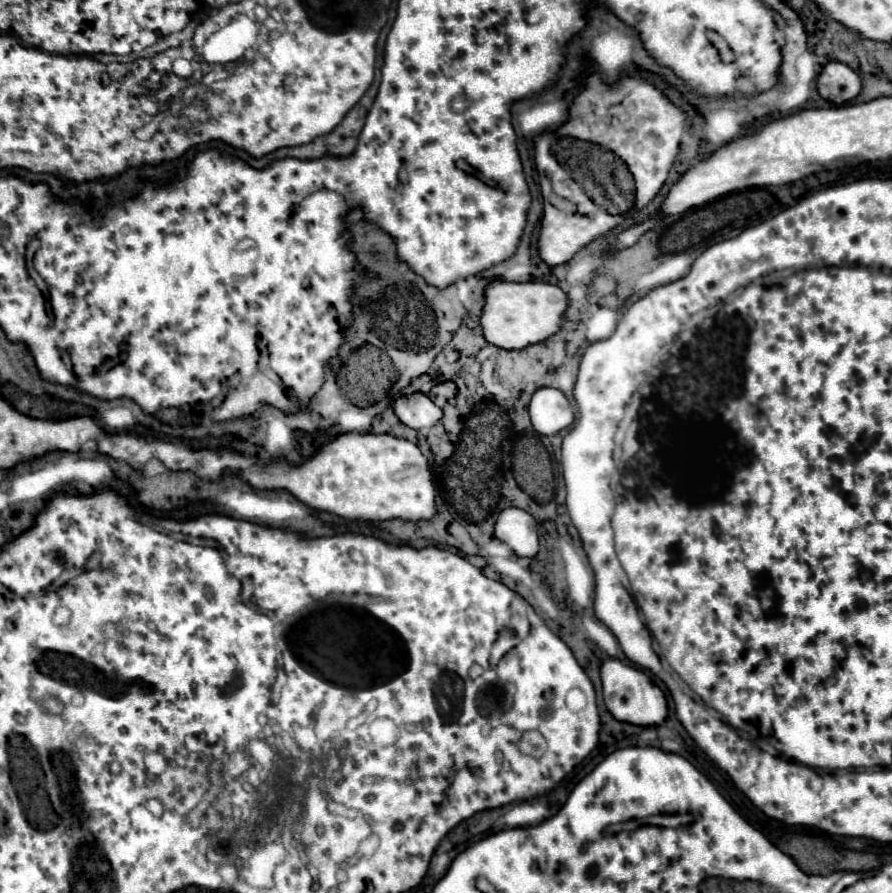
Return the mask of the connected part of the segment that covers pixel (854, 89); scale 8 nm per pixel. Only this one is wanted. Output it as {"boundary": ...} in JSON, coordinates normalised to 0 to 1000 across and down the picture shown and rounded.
{"boundary":[[[929,68],[916,88],[916,100],[923,111],[945,118],[963,106],[965,86],[947,71]]]}

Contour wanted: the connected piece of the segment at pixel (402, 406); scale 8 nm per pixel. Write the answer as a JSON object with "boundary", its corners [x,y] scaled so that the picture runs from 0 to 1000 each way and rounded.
{"boundary":[[[463,440],[459,445],[447,445],[441,451],[443,465],[461,480],[479,480],[494,471],[497,460],[474,440]]]}

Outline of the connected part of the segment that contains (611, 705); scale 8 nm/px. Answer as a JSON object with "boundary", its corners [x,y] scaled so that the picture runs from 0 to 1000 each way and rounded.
{"boundary":[[[678,738],[674,745],[674,763],[676,763],[676,783],[680,794],[692,807],[710,810],[710,812],[743,812],[748,803],[748,783],[743,774],[730,765],[730,760],[714,747],[703,745],[694,738]]]}

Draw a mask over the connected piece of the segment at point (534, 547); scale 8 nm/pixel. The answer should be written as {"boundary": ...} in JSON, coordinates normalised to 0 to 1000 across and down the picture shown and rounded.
{"boundary":[[[566,570],[555,586],[555,601],[568,608],[582,624],[600,624],[604,617],[602,586],[589,570]]]}

